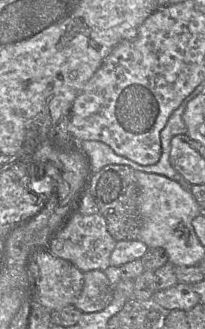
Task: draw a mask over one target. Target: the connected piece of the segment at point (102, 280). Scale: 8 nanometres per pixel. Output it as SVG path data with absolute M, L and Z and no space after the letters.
M101 270L84 272L84 283L73 306L83 313L100 312L113 299L113 290L106 274Z

